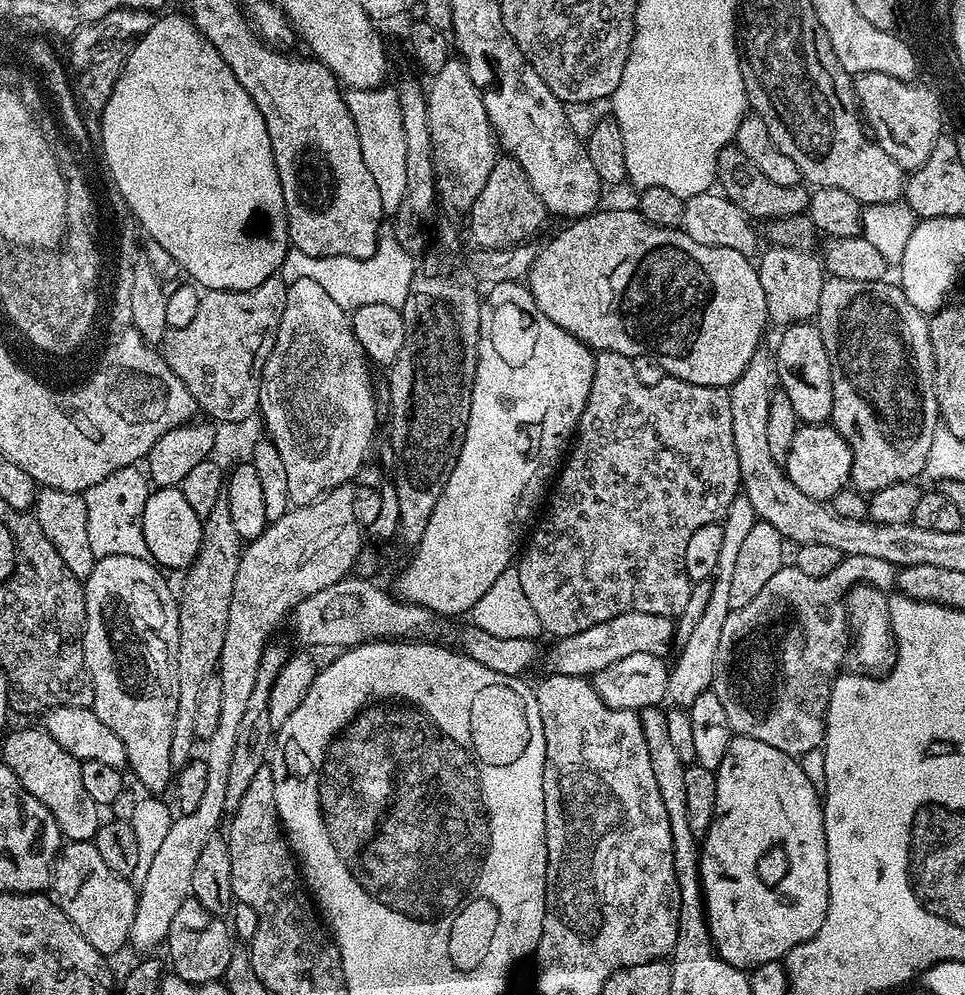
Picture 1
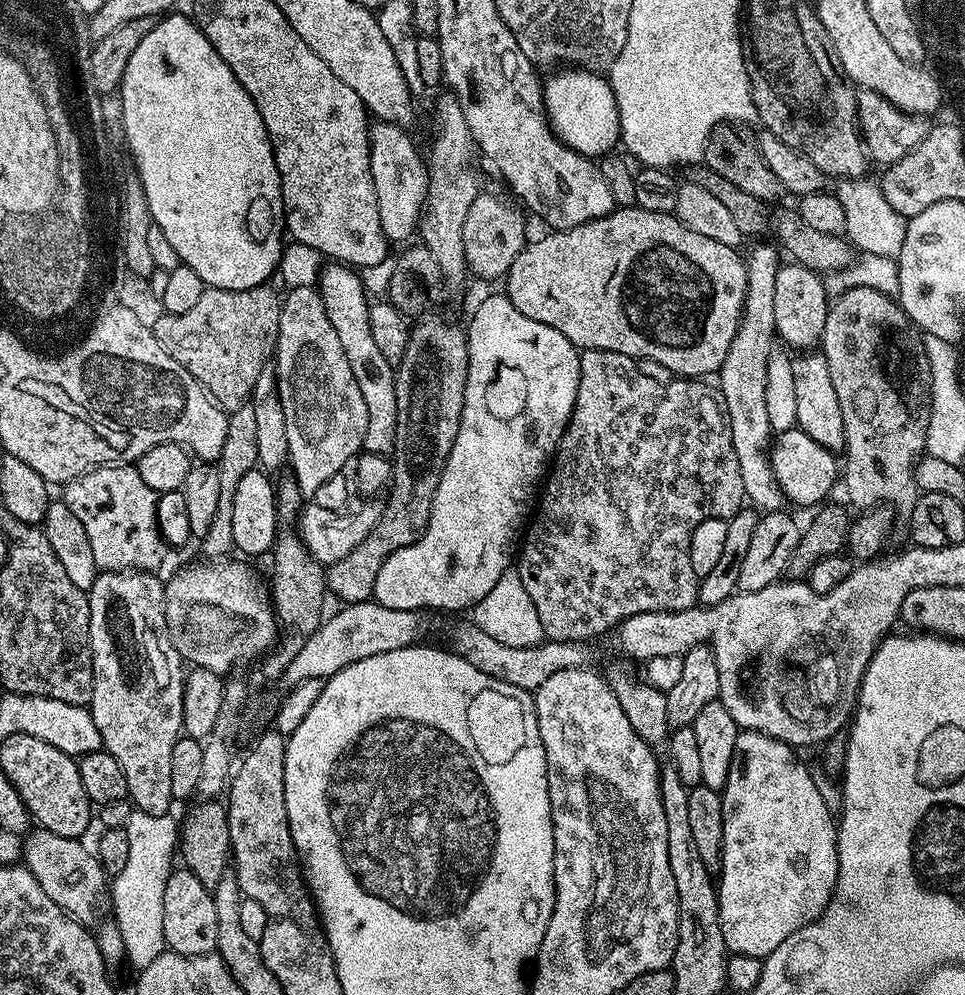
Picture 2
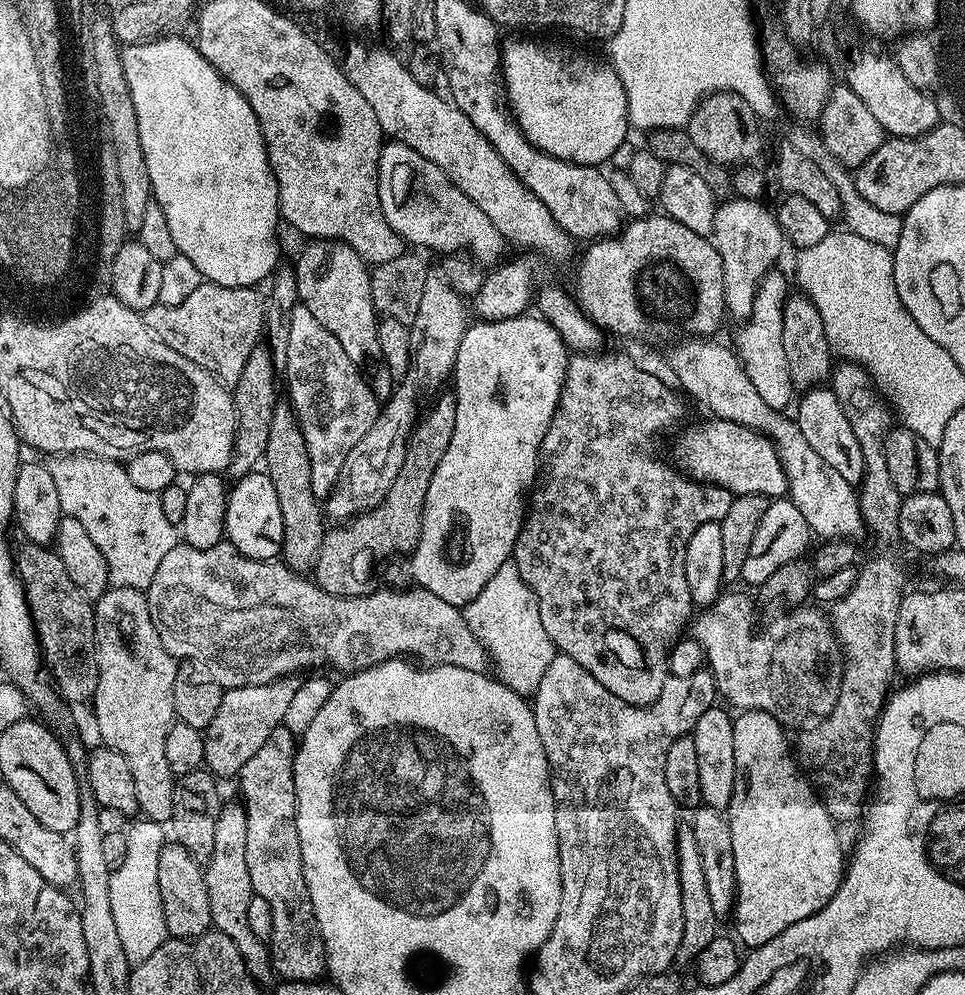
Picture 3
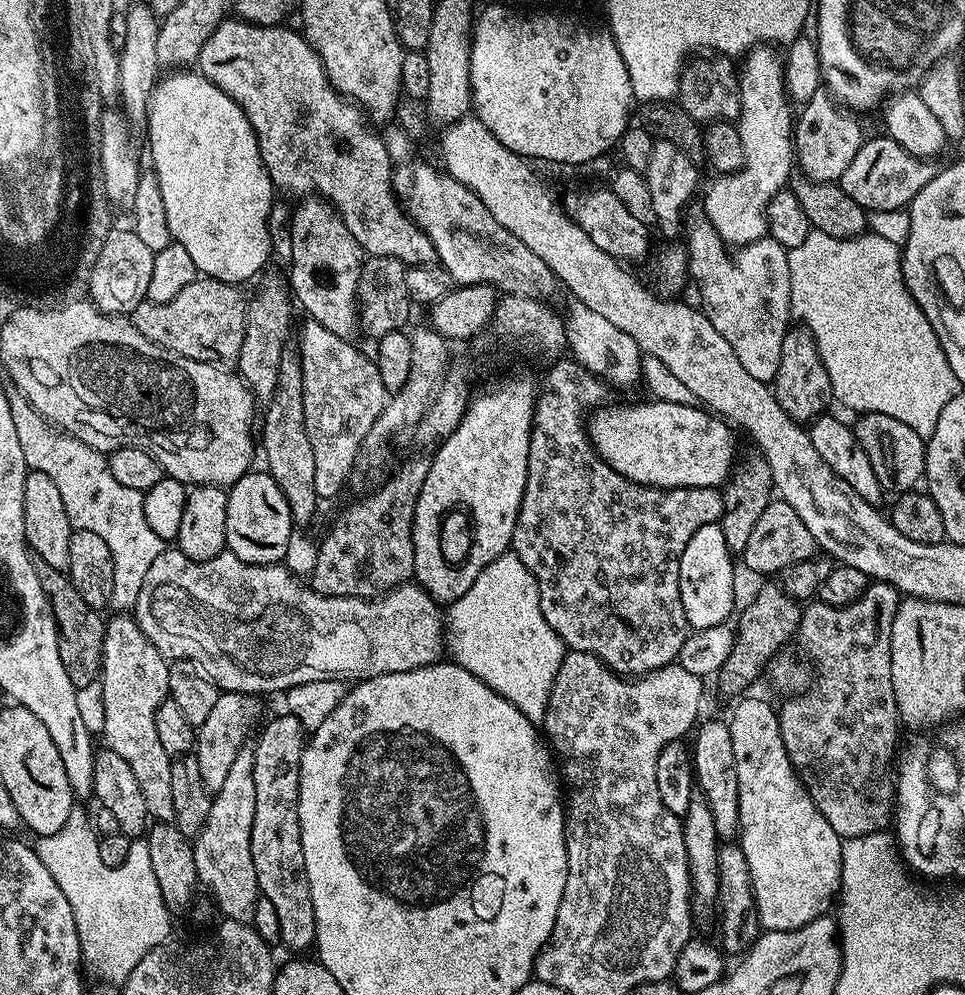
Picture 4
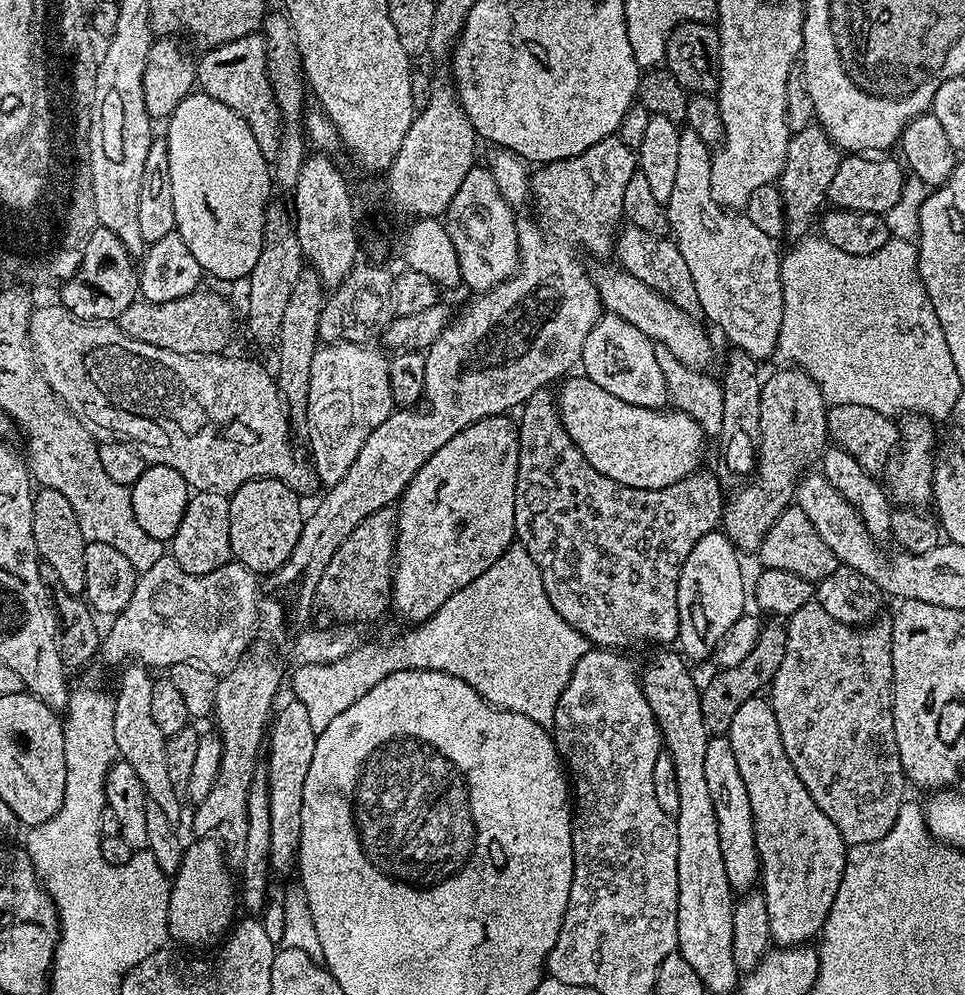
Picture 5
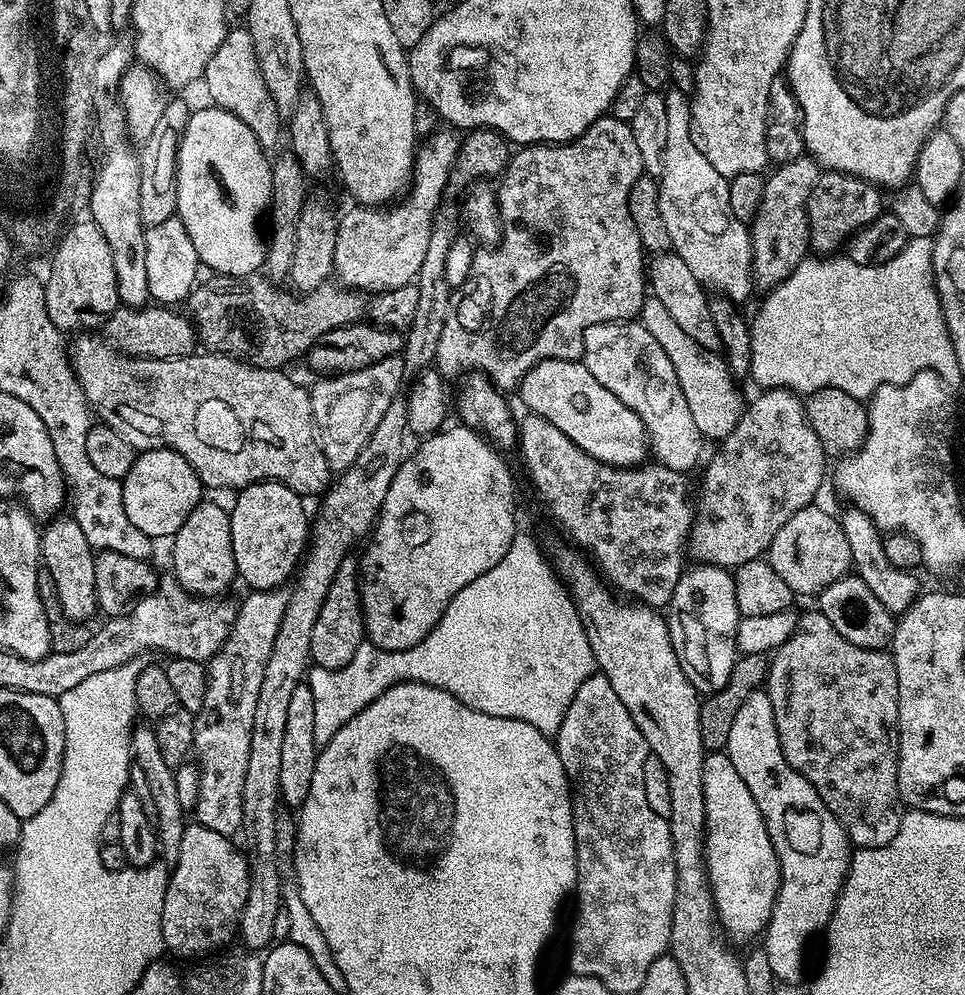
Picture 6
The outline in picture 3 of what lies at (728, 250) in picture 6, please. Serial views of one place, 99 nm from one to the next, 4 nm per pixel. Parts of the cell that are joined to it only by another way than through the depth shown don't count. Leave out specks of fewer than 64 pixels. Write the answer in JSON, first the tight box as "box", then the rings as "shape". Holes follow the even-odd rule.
{"box":[734,270,793,409],"shape":[[[769,270],[762,278],[756,291],[756,301],[751,312],[748,313],[740,333],[736,336],[734,351],[740,357],[740,365],[746,370],[746,378],[750,378],[754,390],[766,406],[771,408],[787,409],[787,404],[793,403],[792,379],[790,366],[786,366],[786,354],[782,347],[782,322],[784,321],[784,301],[790,295],[790,280],[780,273],[780,270]]]}

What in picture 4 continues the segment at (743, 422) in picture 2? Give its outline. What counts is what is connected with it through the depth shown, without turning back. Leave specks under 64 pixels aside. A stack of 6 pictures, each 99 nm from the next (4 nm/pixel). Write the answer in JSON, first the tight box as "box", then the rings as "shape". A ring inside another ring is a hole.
{"box":[703,46,794,246],"shape":[[[757,46],[743,57],[744,65],[738,68],[738,79],[740,82],[740,118],[738,121],[738,129],[741,136],[742,150],[744,151],[743,167],[731,172],[728,175],[717,175],[712,185],[708,188],[708,193],[704,196],[704,212],[703,219],[709,220],[714,226],[714,230],[723,238],[725,245],[743,246],[745,244],[753,244],[755,240],[762,240],[768,236],[768,219],[766,218],[766,206],[770,202],[770,198],[774,198],[774,194],[785,191],[786,185],[789,183],[790,177],[794,172],[794,112],[790,107],[790,101],[784,88],[784,65],[779,55],[775,56],[771,52],[773,49],[768,46]]]}

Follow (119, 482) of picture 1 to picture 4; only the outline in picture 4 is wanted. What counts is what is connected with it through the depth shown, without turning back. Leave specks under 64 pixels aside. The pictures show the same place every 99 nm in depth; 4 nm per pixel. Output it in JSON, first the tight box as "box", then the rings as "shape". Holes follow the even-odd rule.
{"box":[11,396,166,614],"shape":[[[23,396],[11,397],[14,414],[14,430],[18,430],[18,442],[22,445],[22,458],[33,472],[46,474],[58,485],[66,515],[70,517],[73,529],[90,530],[110,546],[110,558],[114,562],[114,590],[110,594],[110,608],[113,613],[124,614],[135,609],[142,581],[150,571],[150,565],[158,554],[162,554],[166,541],[158,538],[146,522],[144,493],[129,490],[110,474],[108,456],[96,448],[84,444],[48,423]]]}

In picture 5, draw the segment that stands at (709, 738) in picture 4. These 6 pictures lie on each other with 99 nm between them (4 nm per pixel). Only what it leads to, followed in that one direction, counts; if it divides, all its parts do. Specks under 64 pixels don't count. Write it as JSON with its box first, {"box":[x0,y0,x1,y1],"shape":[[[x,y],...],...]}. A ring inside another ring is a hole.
{"box":[706,735,760,890],"shape":[[[727,735],[713,736],[706,746],[706,783],[714,798],[714,814],[718,814],[718,838],[722,846],[722,862],[726,862],[726,878],[733,890],[748,890],[760,875],[760,855],[754,838],[754,814],[750,810],[750,794],[738,774],[734,762],[734,746]]]}

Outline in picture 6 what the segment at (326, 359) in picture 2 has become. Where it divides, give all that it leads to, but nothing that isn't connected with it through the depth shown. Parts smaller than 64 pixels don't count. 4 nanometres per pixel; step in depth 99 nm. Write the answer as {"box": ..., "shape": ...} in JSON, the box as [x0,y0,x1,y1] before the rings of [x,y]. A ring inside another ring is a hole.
{"box":[310,356,405,474],"shape":[[[391,356],[357,372],[341,372],[317,380],[320,381],[310,388],[312,423],[316,426],[320,449],[326,454],[329,469],[339,474],[358,458],[362,446],[370,442],[370,434],[374,434],[378,422],[382,422],[382,414],[386,414],[390,402],[401,395],[400,384],[405,383],[403,362],[400,356]]]}

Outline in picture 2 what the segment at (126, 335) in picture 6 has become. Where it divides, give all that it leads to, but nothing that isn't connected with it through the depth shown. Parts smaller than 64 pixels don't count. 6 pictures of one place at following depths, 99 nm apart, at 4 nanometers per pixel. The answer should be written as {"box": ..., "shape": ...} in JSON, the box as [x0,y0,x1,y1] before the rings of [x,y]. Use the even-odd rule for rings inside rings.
{"box":[154,283,281,414],"shape":[[[267,283],[259,284],[250,290],[226,290],[225,288],[205,287],[202,298],[187,314],[160,314],[154,323],[154,331],[158,342],[174,358],[174,362],[182,362],[190,374],[208,395],[231,414],[252,399],[254,382],[258,382],[258,374],[262,374],[262,366],[270,362],[276,351],[278,338],[278,318],[280,317],[281,297]]]}

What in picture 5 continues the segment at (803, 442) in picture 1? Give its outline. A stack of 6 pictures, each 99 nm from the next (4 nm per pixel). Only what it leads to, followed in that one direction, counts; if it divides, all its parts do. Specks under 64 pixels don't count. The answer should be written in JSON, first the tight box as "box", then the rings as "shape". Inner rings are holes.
{"box":[554,374,706,490],"shape":[[[583,374],[569,375],[560,386],[554,399],[562,426],[598,474],[606,474],[622,486],[658,490],[685,480],[701,467],[706,437],[685,412],[627,404]]]}

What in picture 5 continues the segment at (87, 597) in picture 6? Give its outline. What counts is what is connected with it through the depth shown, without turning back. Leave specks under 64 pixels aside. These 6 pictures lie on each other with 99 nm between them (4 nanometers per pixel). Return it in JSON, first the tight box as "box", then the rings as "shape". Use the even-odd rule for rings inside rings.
{"box":[33,487,86,596],"shape":[[[41,487],[33,495],[34,510],[34,546],[38,550],[41,561],[52,567],[56,575],[55,583],[64,588],[72,596],[80,596],[86,586],[86,561],[84,558],[85,539],[82,526],[78,526],[78,514],[74,514],[74,506],[70,501],[53,488]]]}

